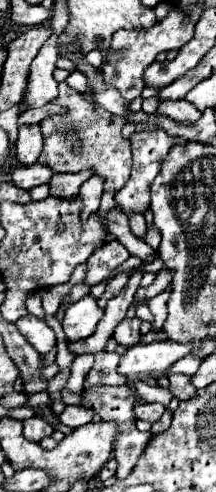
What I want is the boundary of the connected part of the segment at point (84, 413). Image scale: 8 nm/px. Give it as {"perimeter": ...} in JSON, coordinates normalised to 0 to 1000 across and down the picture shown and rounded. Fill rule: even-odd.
{"perimeter":[[[306,823],[296,835],[278,839],[278,856],[315,868],[370,868],[370,864],[398,864],[407,856],[426,856],[444,839],[407,827],[380,827],[380,823]]]}

